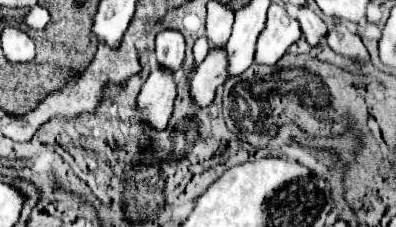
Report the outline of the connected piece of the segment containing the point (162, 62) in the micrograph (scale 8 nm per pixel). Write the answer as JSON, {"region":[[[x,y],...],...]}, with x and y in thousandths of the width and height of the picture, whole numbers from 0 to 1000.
{"region":[[[409,137],[394,154],[394,278],[409,304],[429,322],[460,304],[465,216],[465,163],[449,137]]]}

